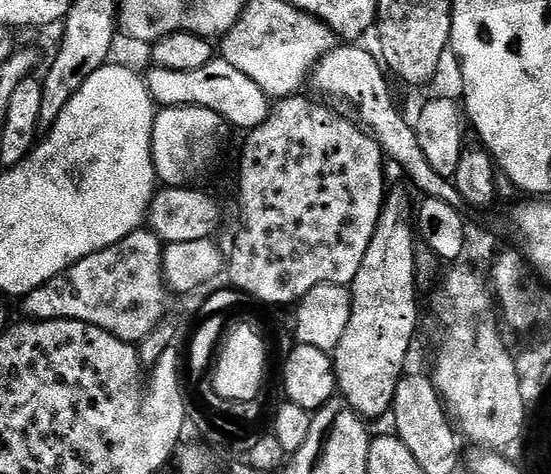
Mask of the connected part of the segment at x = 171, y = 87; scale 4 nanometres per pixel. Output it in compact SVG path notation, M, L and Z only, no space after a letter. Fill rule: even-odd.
M213 56L211 61L207 61L202 67L198 67L194 71L170 71L159 67L149 68L149 73L146 73L148 82L148 90L152 93L152 98L160 107L183 107L186 105L198 105L201 109L209 109L214 111L217 118L229 121L232 125L237 125L243 131L251 131L257 129L258 126L268 120L270 116L270 98L264 89L254 83L254 79L250 79L250 75L244 75L242 71L238 71L238 67L234 67L225 61L223 56Z

